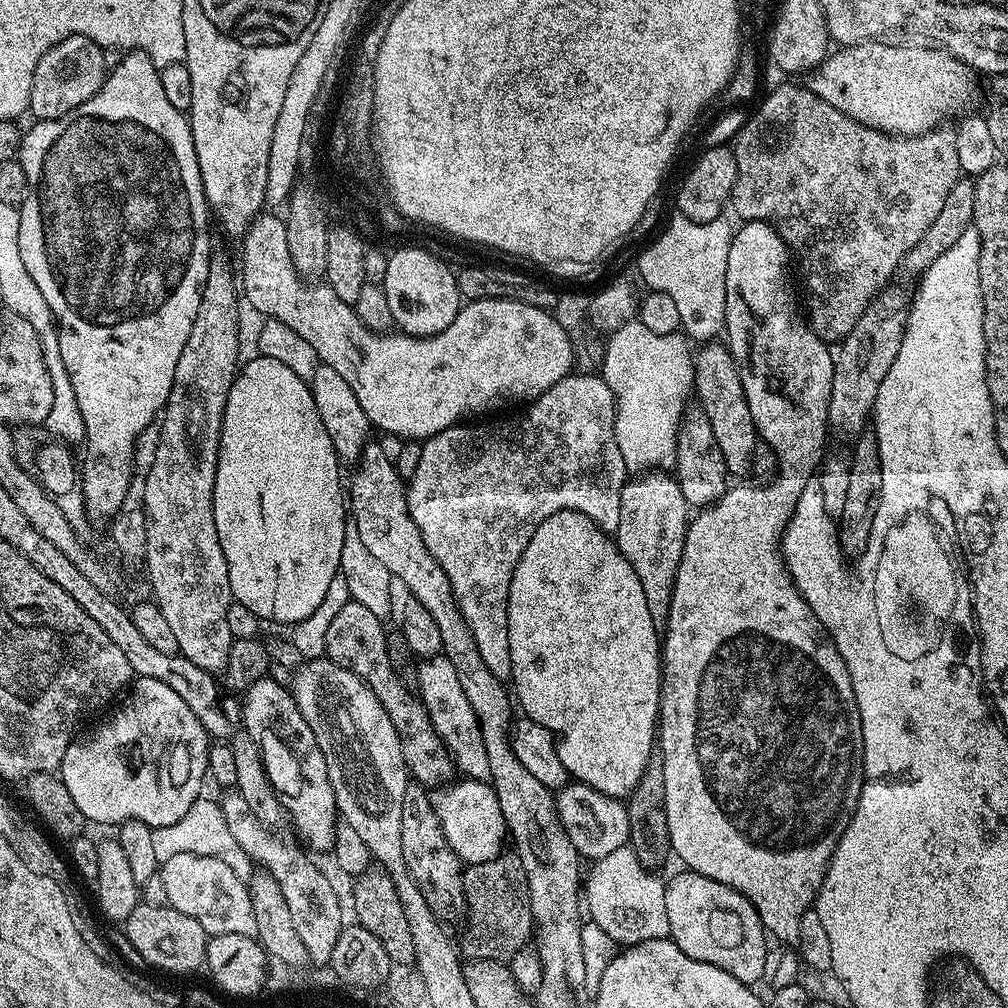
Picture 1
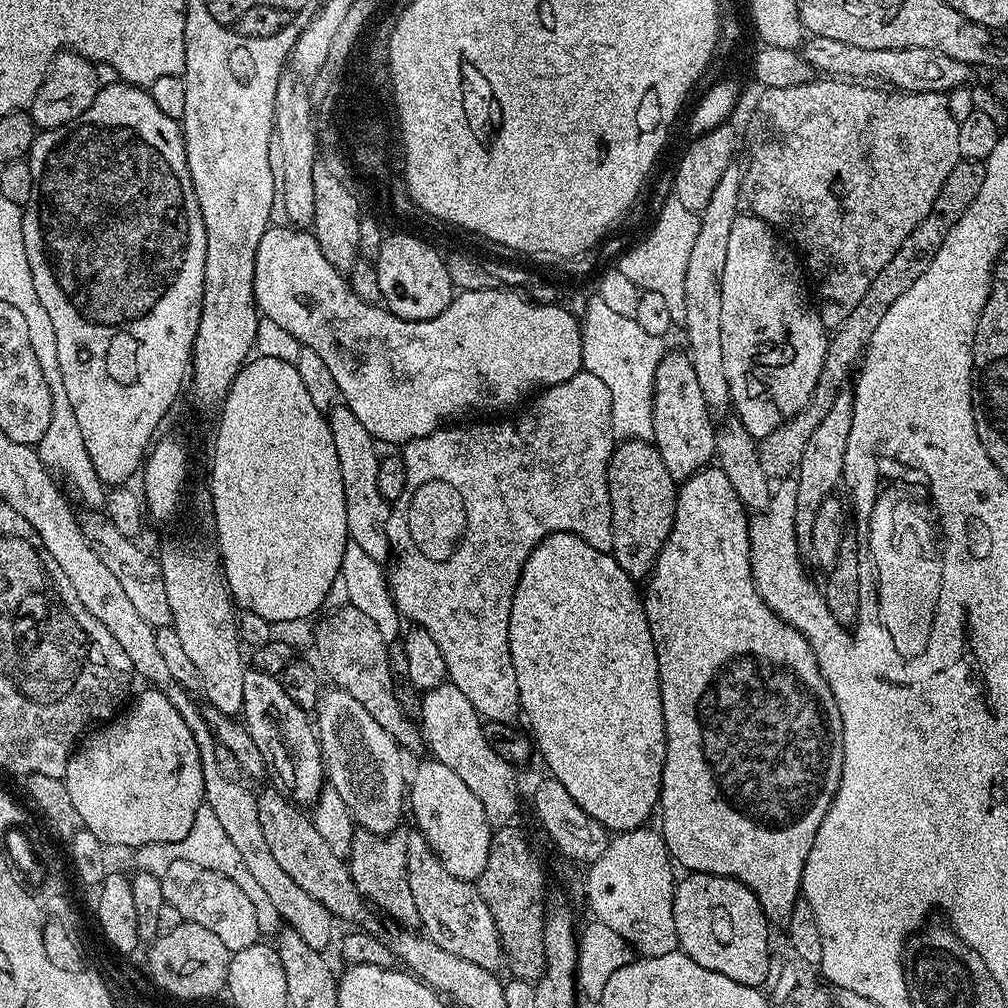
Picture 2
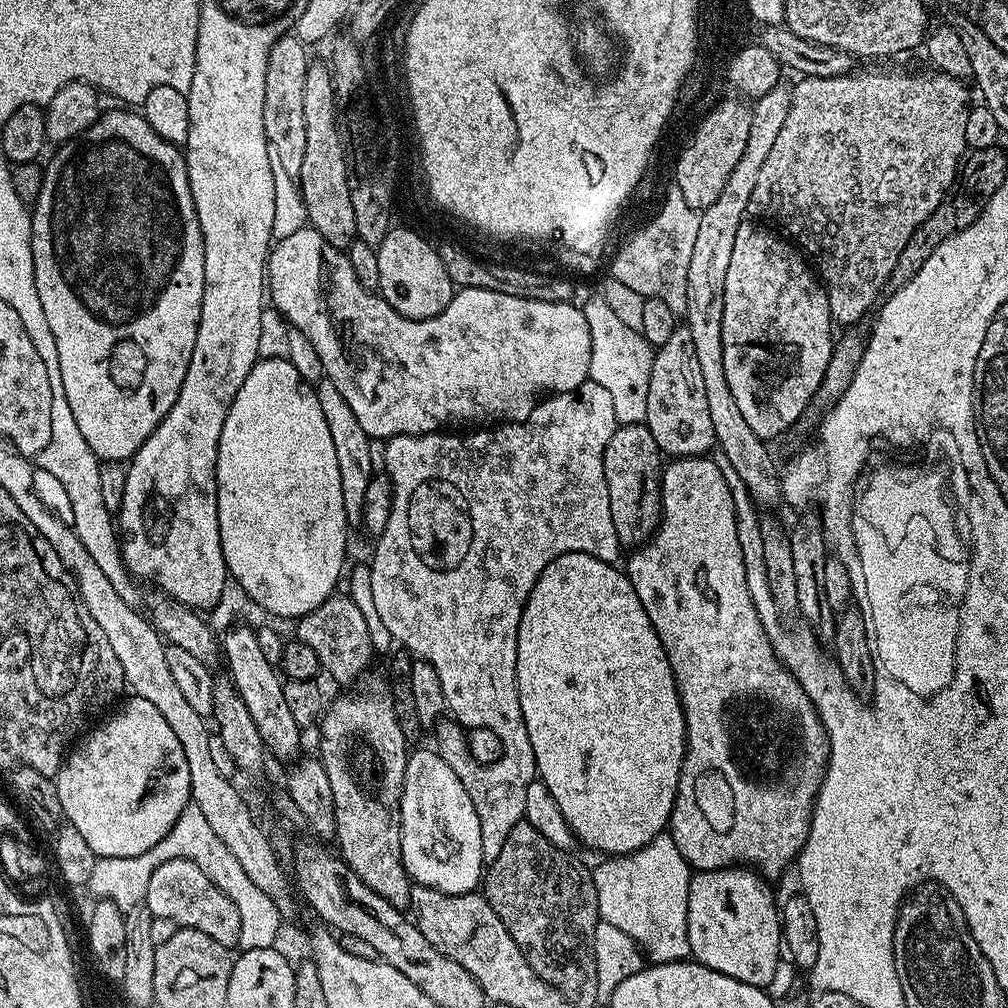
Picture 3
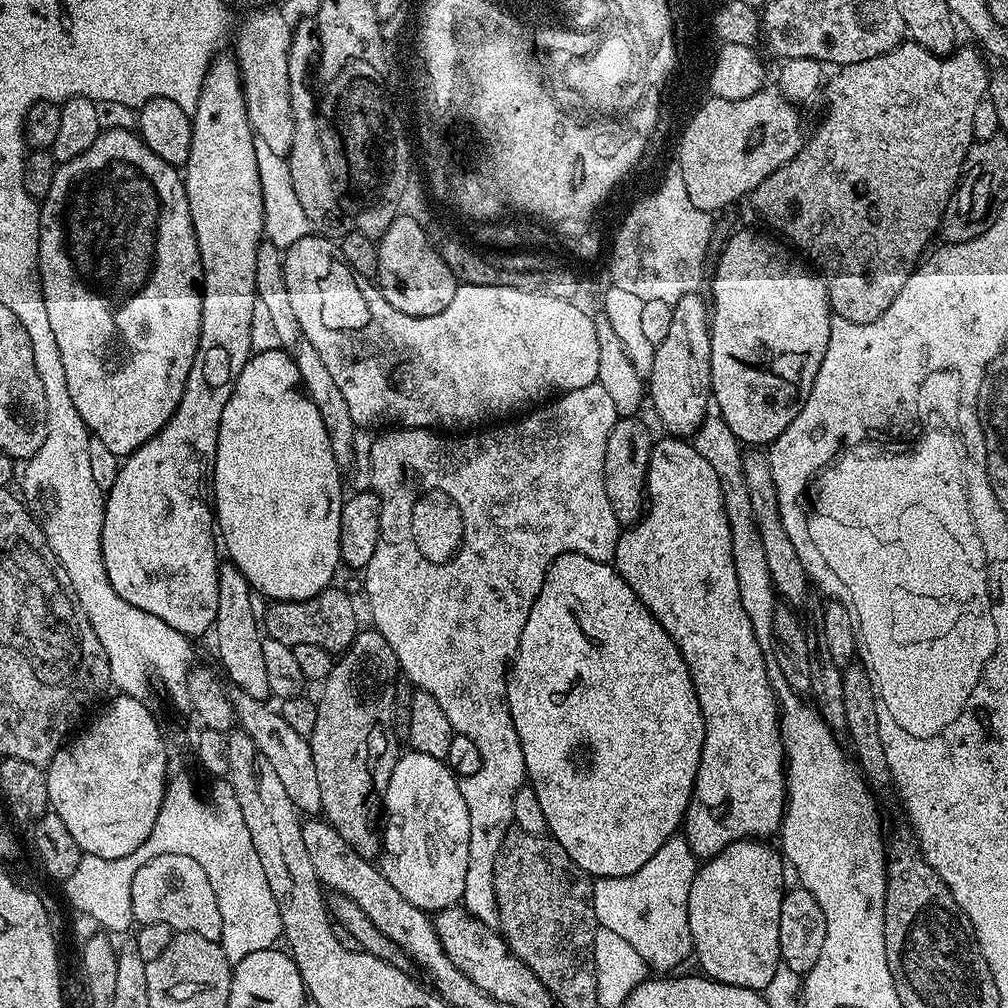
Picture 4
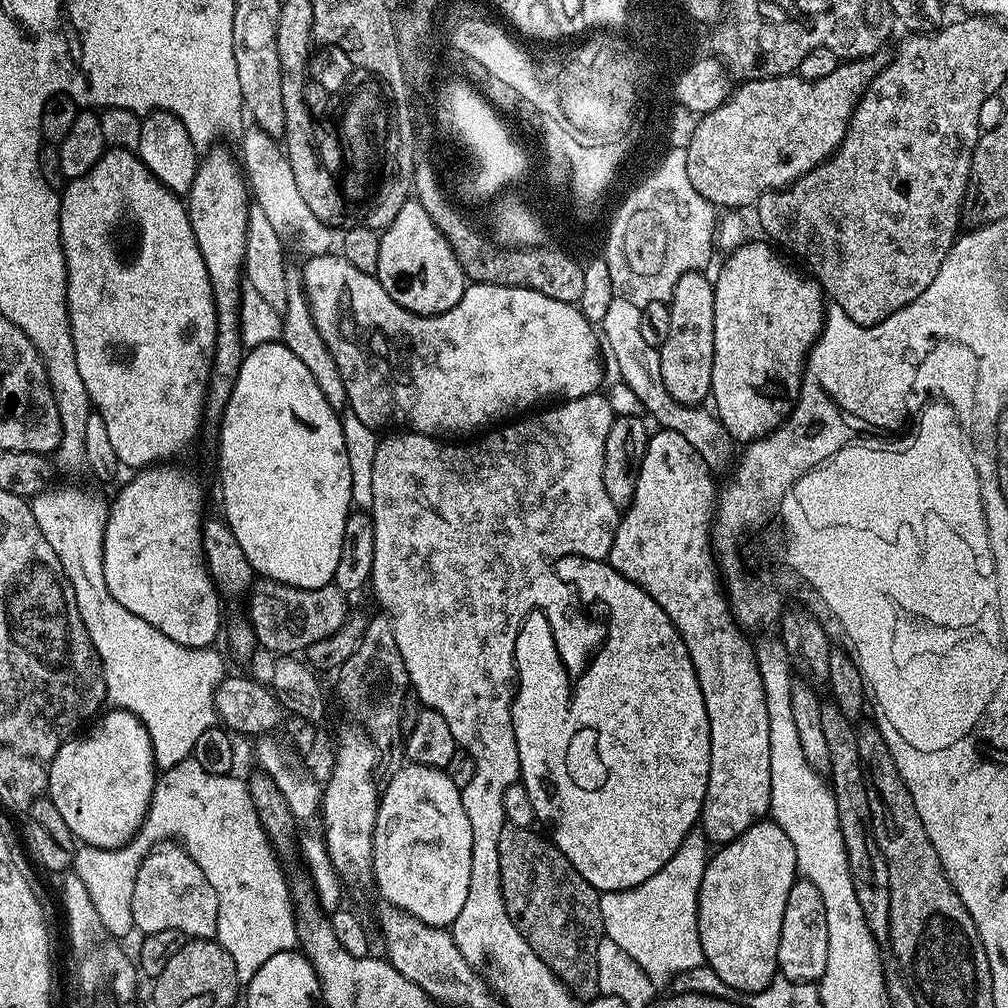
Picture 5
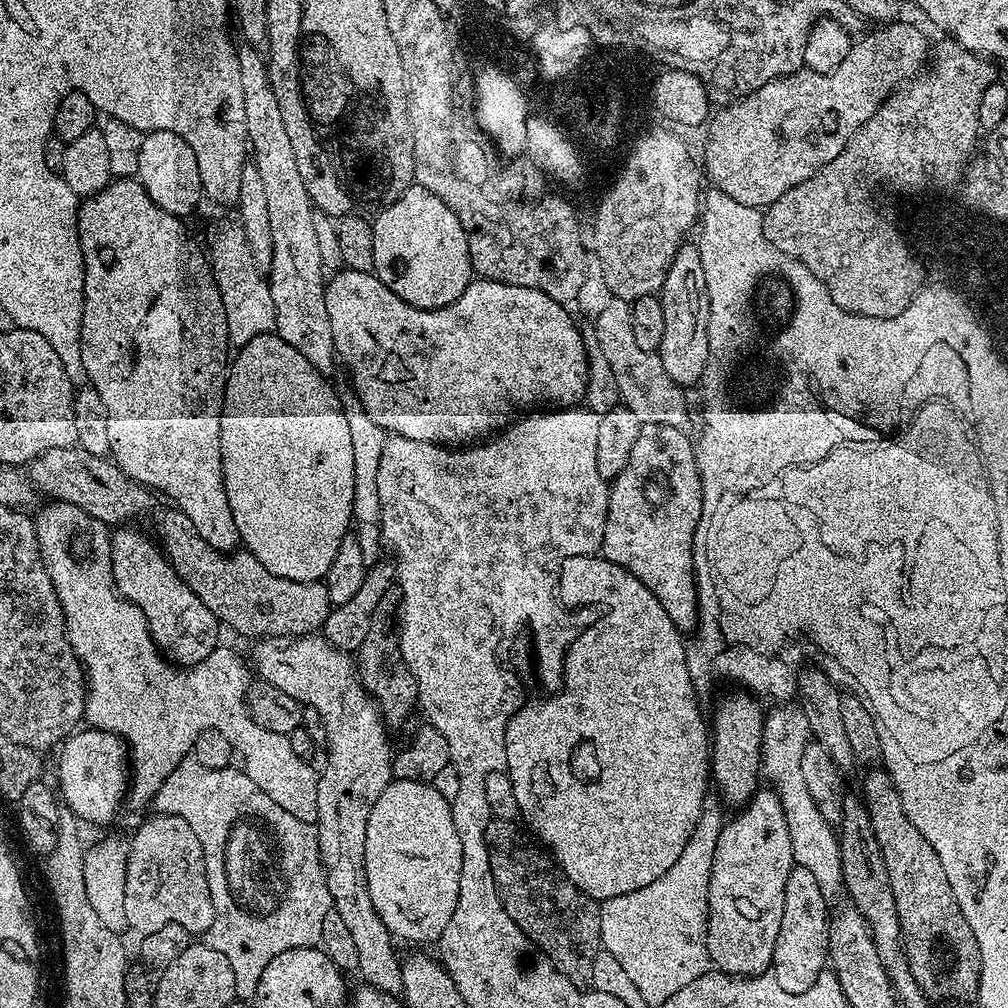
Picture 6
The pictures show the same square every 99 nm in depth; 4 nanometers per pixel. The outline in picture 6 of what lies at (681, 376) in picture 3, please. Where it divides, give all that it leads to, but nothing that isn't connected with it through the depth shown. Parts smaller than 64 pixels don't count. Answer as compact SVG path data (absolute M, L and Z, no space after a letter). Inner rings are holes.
M685 242L680 245L676 256L670 262L670 270L666 274L664 284L661 286L658 297L665 319L665 330L658 355L662 362L662 370L670 374L672 381L681 386L688 384L699 385L704 378L704 372L710 363L708 354L708 327L710 326L710 294L706 294L706 274L702 270L702 258L699 247L695 243Z

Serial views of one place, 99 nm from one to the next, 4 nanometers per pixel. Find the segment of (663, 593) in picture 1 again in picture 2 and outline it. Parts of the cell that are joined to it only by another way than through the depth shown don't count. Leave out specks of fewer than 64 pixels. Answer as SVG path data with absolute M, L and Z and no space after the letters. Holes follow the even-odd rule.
M621 440L612 449L608 463L608 489L612 507L612 556L637 582L643 581L656 564L662 546L674 526L678 482L666 470L662 454L647 440Z

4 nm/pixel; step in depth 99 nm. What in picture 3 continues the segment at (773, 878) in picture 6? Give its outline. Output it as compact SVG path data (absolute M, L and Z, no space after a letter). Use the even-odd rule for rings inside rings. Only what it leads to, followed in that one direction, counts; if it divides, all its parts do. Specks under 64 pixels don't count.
M747 866L719 868L709 872L696 872L688 887L686 930L690 938L691 959L704 964L718 974L738 978L755 988L767 989L774 978L775 964L782 959L781 913L778 900L768 889L769 881L761 873Z

